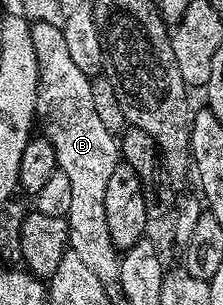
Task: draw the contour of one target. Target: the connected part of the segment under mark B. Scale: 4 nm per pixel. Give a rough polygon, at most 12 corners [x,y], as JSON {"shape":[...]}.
{"shape":[[54,20],[31,25],[35,116],[69,178],[70,252],[108,287],[105,187],[121,164],[92,78]]}

